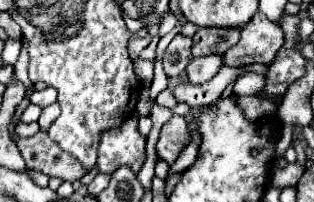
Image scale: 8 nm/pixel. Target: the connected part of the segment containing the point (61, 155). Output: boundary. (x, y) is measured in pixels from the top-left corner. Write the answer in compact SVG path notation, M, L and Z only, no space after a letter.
M38 131L36 135L16 139L16 145L26 161L28 169L36 169L48 177L60 177L62 181L82 179L88 171L82 167L76 157L64 153L46 133Z

